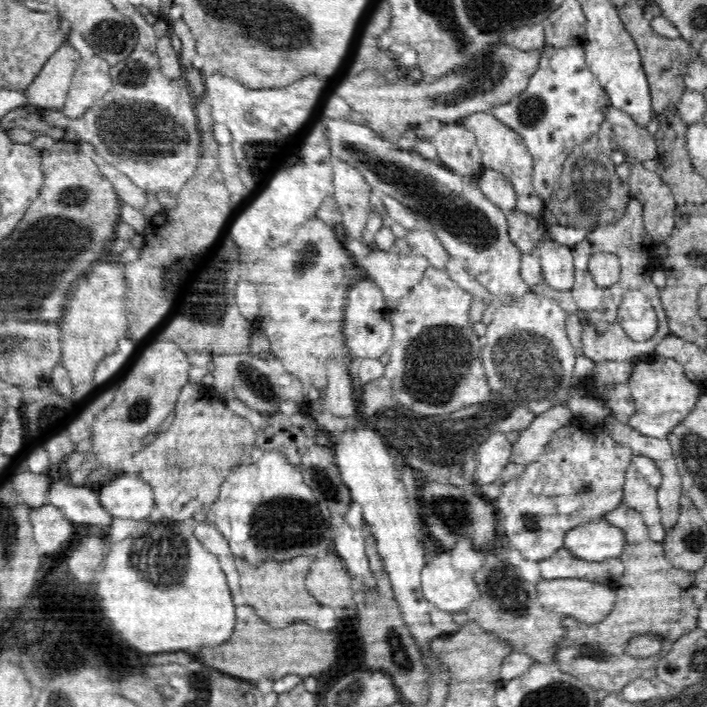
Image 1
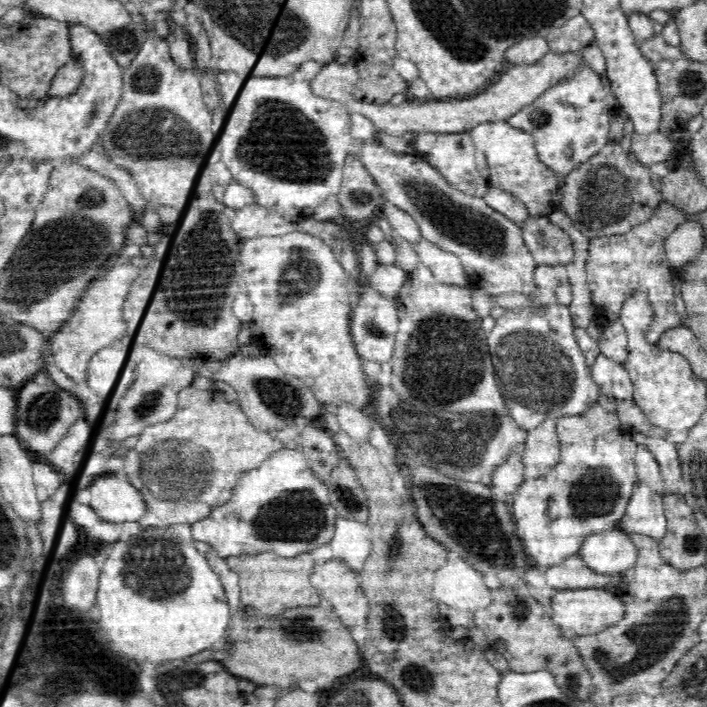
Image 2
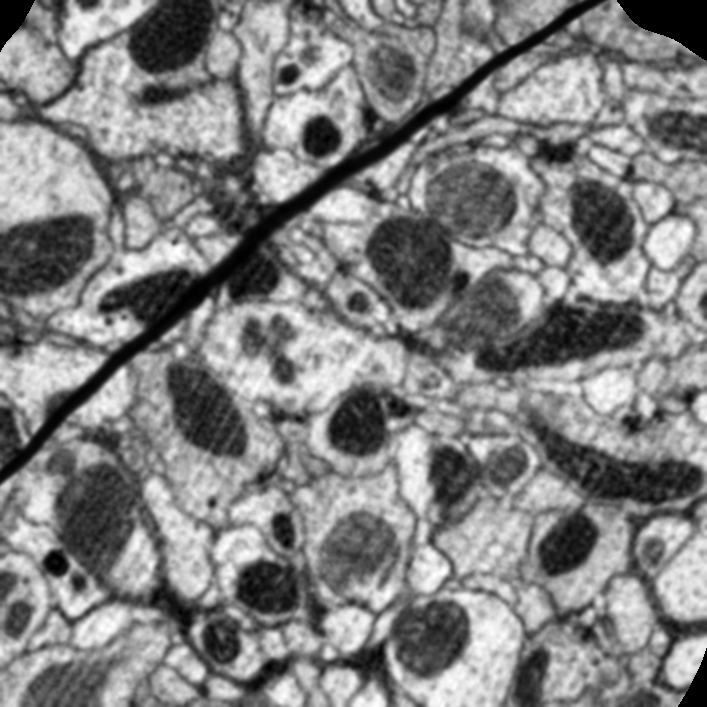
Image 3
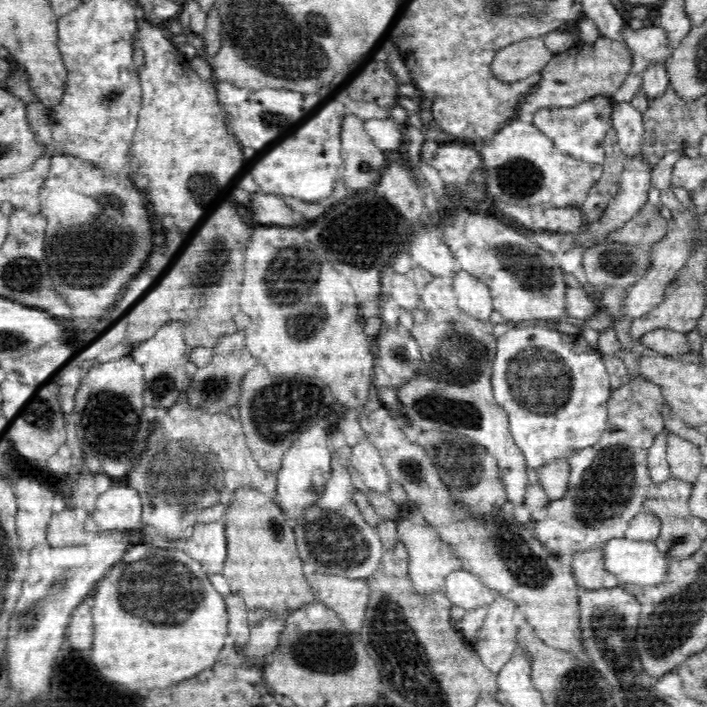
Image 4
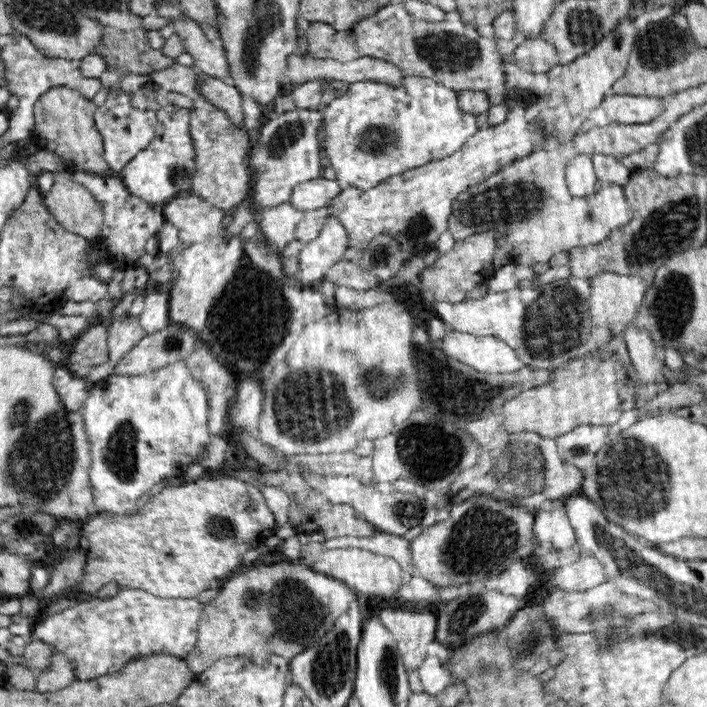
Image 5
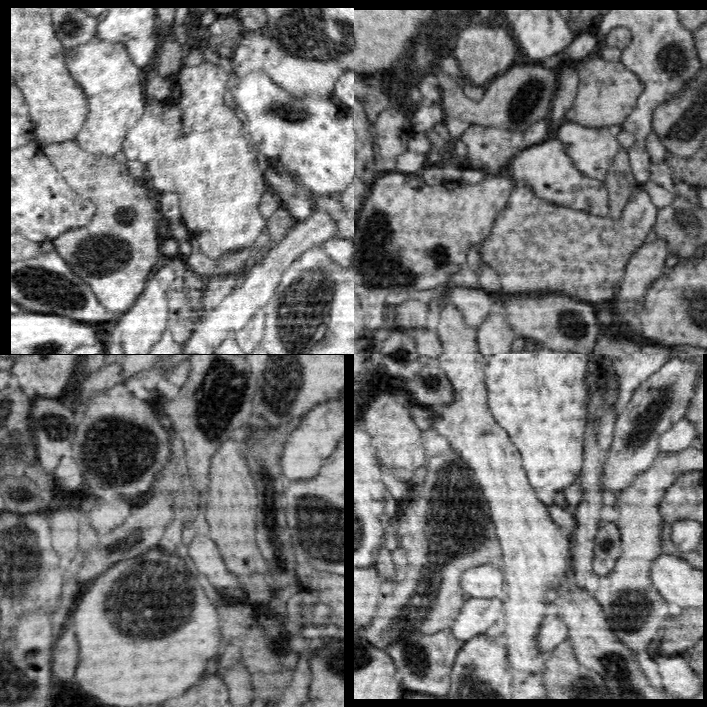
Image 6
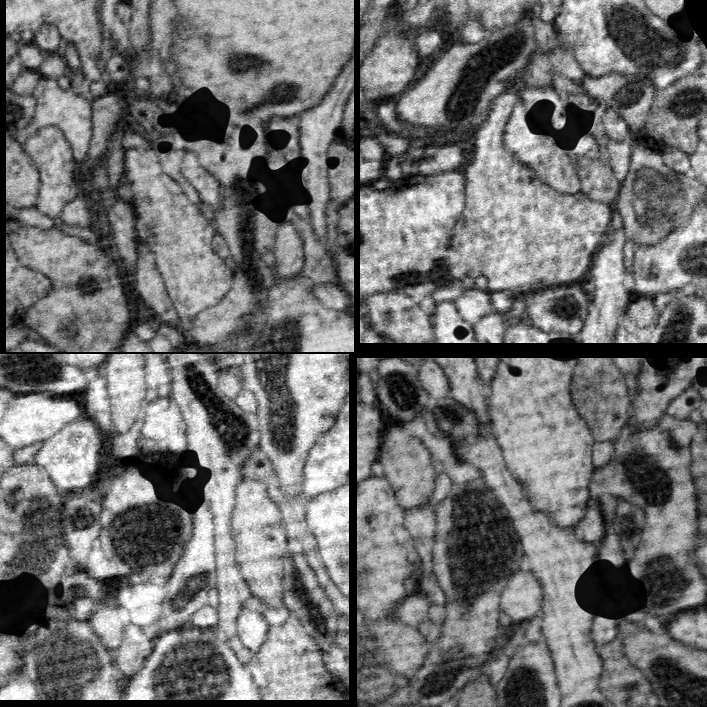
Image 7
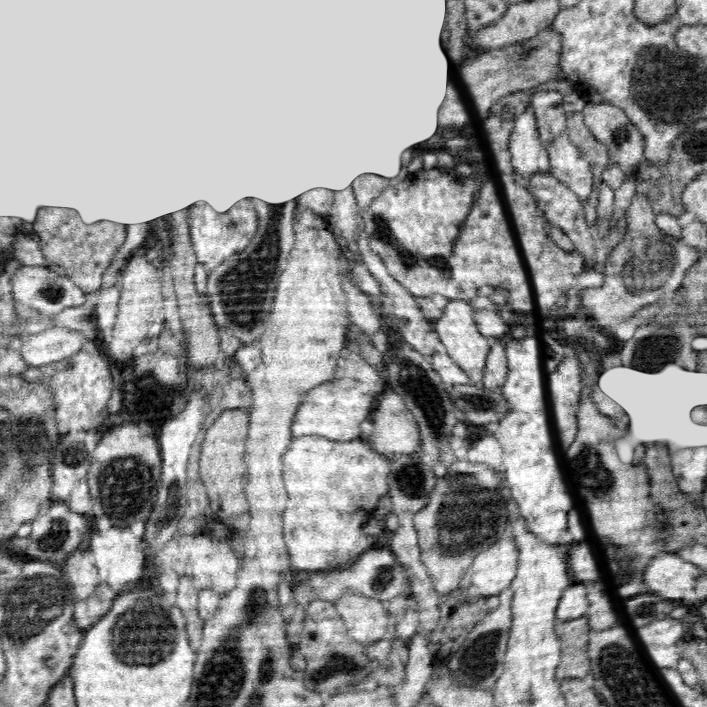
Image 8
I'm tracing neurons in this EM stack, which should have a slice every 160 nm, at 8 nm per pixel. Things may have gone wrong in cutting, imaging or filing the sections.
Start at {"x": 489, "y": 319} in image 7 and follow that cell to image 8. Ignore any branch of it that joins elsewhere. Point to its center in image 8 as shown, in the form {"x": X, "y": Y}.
{"x": 497, "y": 373}

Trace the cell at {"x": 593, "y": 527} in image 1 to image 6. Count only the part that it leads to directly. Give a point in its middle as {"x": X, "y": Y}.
{"x": 679, "y": 584}

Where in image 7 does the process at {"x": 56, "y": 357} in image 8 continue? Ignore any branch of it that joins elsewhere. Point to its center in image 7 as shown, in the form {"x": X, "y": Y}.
{"x": 34, "y": 419}

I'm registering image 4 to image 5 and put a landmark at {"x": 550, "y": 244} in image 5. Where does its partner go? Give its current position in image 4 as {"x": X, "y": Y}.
{"x": 410, "y": 547}

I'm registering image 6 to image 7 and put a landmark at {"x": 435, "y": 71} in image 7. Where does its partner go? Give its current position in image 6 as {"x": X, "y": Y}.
{"x": 498, "y": 88}

